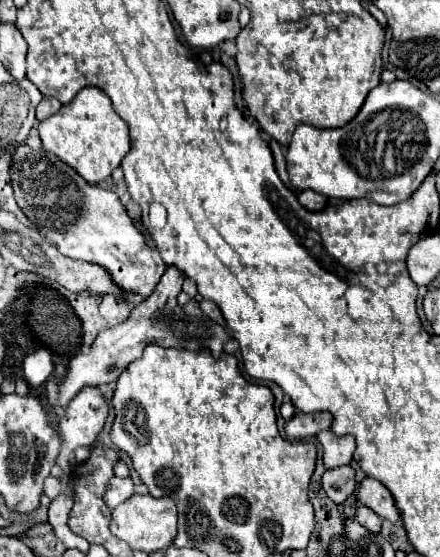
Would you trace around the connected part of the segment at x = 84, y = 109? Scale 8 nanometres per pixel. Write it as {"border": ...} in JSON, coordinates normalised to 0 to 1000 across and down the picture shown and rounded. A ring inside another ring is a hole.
{"border":[[[223,156],[186,160],[159,185],[141,189],[132,203],[91,217],[86,232],[100,268],[136,282],[209,332],[245,321],[295,271],[291,221],[264,206],[255,181]]]}

